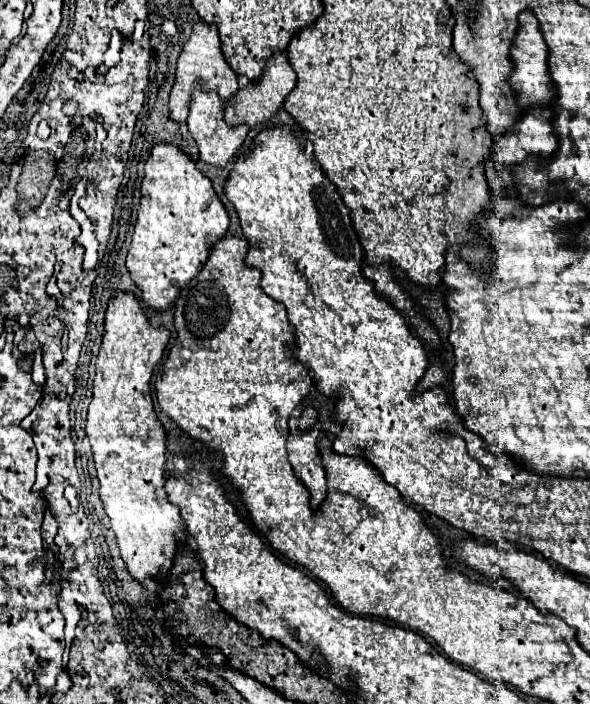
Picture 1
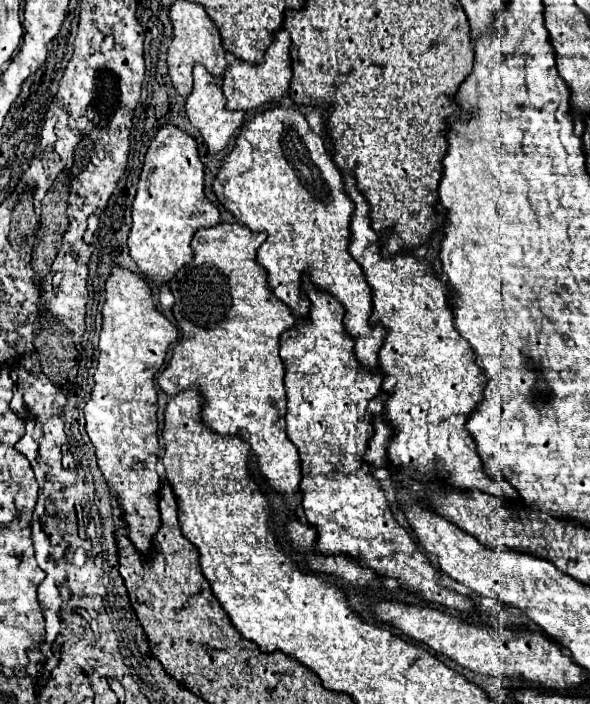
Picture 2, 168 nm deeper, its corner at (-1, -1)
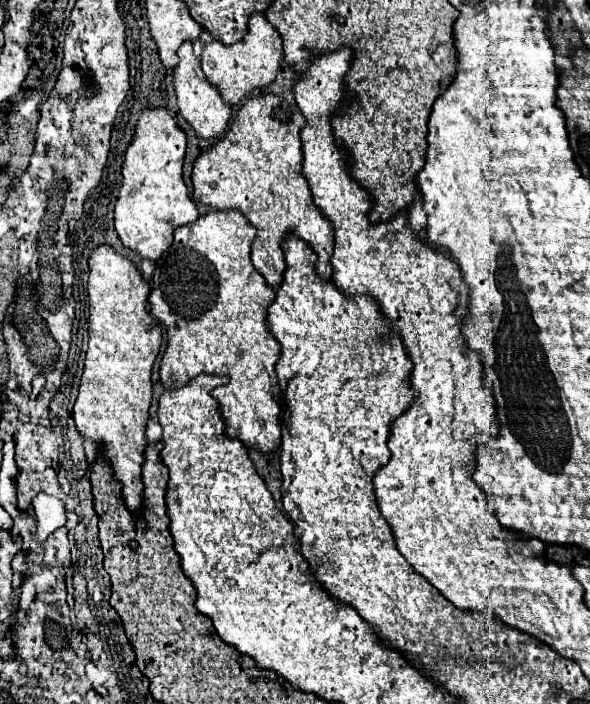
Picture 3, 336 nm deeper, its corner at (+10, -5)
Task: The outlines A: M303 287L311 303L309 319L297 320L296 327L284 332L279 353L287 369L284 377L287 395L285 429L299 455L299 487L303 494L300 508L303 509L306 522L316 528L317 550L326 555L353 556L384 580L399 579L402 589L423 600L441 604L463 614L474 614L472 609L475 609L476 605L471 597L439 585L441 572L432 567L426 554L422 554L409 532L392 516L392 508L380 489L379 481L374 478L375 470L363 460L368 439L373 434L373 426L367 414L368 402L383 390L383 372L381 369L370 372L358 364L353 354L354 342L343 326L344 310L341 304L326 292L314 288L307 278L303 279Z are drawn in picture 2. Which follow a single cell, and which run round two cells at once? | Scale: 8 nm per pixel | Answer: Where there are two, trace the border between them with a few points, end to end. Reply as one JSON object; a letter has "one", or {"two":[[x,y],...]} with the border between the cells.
{"A":"one"}

